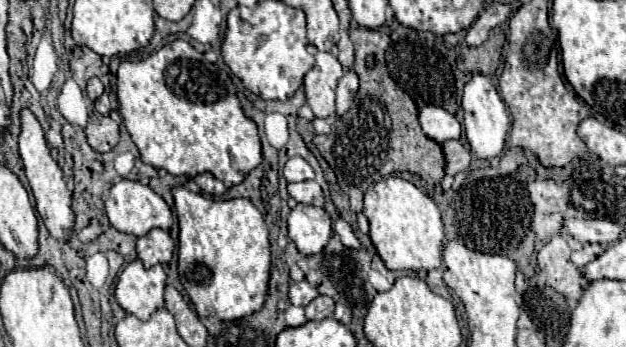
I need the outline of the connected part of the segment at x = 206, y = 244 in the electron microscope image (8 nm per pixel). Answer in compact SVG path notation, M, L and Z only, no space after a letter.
M183 185L171 189L175 199L175 211L179 219L179 281L185 287L195 311L201 317L213 315L221 321L241 319L261 309L269 283L271 251L269 229L261 211L249 199L215 199L201 193L193 193Z

